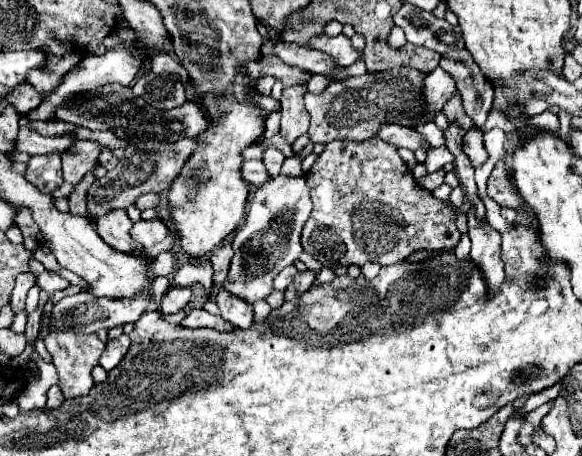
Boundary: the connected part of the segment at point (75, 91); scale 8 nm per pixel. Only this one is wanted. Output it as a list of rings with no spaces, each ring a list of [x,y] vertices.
[[[113,48],[113,50],[107,50],[101,56],[97,56],[97,54],[85,54],[81,58],[81,62],[71,72],[67,72],[63,76],[63,80],[59,82],[59,86],[55,90],[51,90],[35,110],[27,112],[25,118],[29,122],[37,122],[37,120],[49,122],[49,120],[55,120],[55,108],[67,104],[71,98],[75,98],[75,96],[79,96],[83,92],[91,92],[95,88],[103,88],[103,84],[113,84],[113,82],[129,86],[141,66],[143,66],[143,60],[141,58],[133,58],[125,48]]]

